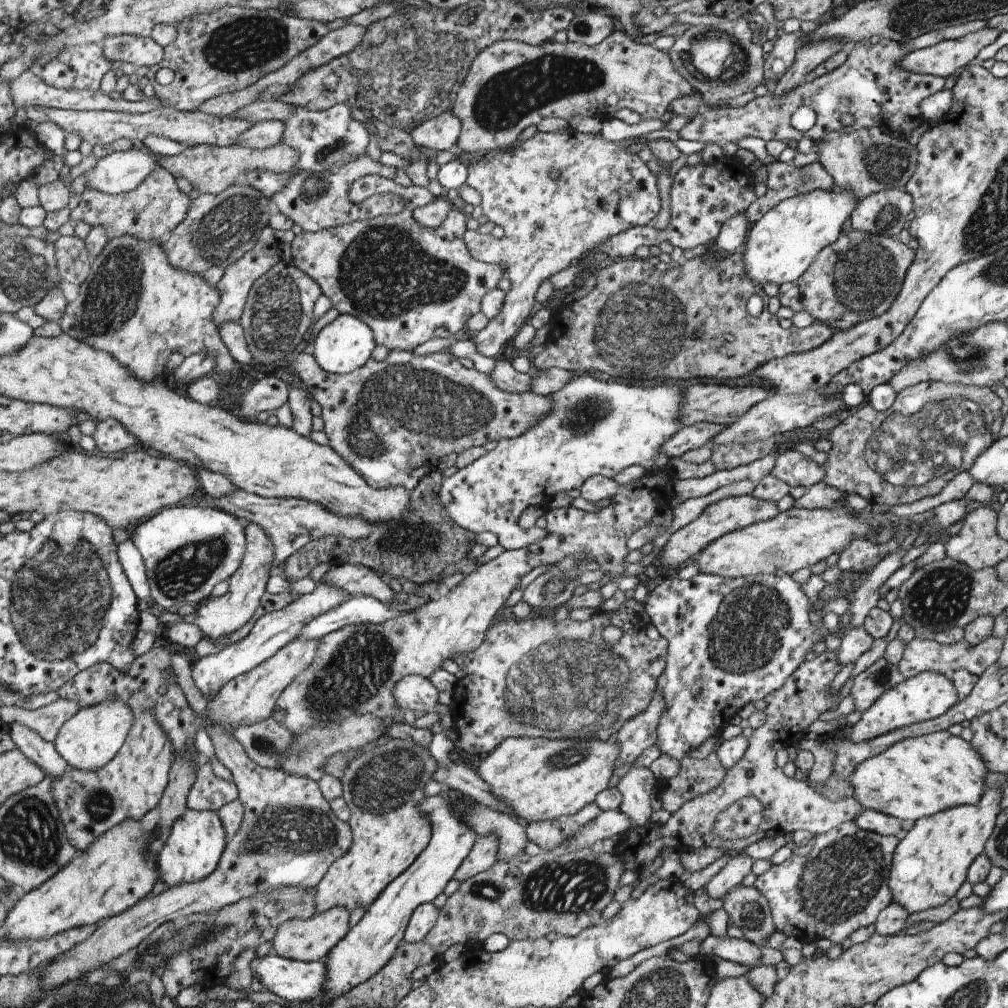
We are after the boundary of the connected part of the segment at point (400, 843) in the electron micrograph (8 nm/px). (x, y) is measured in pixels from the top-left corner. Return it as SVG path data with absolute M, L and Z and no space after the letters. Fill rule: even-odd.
M391 739L386 745L367 749L354 758L341 778L344 784L344 797L352 810L351 825L354 839L349 851L335 861L325 878L316 887L316 909L319 913L337 907L345 907L350 911L363 907L368 909L382 895L394 879L397 879L410 867L410 864L425 850L430 840L433 826L430 817L418 807L418 802L426 797L423 786L432 780L436 769L436 761L423 745L410 740Z

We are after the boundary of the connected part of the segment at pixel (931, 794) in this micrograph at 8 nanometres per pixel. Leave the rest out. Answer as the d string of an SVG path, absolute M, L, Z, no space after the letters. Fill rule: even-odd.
M946 729L926 735L903 739L883 752L855 765L848 776L852 797L863 809L871 809L900 820L915 822L918 818L959 805L974 805L984 791L983 778L987 772L982 757L967 741L951 735Z

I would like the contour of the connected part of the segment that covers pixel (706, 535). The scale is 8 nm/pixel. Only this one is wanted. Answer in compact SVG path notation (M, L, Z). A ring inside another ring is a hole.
M751 494L723 498L706 506L695 520L674 532L656 558L661 566L665 565L671 568L681 567L685 560L689 560L689 558L697 554L703 547L706 547L707 544L714 541L718 536L742 529L754 522L773 518L777 513L779 512L777 511L776 503L765 499L756 499Z

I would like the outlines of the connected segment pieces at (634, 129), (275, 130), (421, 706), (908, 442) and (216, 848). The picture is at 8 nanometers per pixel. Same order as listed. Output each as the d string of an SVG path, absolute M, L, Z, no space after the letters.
M667 117L661 119L647 119L639 121L634 125L627 125L623 121L613 118L602 119L599 135L606 141L620 141L629 137L643 137L644 134L649 134L653 130L661 130L667 122Z
M264 120L253 124L251 130L242 134L235 145L266 149L282 142L287 125L285 120Z
M407 675L399 679L393 688L395 702L402 709L413 712L433 713L433 706L437 703L437 690L429 679L421 675Z
M925 381L924 383L919 383L900 390L895 395L894 401L886 411L876 411L871 405L865 402L854 414L838 422L830 430L829 442L831 448L826 454L826 461L821 465L825 469L825 476L821 481L827 486L835 487L843 494L858 494L863 497L869 505L887 504L887 506L893 506L895 504L907 504L915 502L915 500L919 500L920 498L925 498L925 496L937 494L953 476L959 474L959 472L967 471L976 457L991 446L993 439L989 431L989 426L991 426L992 420L998 414L1001 405L1001 399L995 392L987 387L973 386L973 384L965 386L965 384L937 381Z
M189 809L172 826L172 835L164 842L157 856L163 880L169 888L206 879L215 872L229 843L228 834L218 811Z

